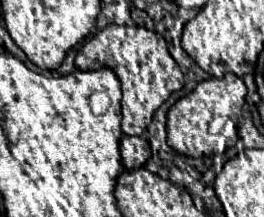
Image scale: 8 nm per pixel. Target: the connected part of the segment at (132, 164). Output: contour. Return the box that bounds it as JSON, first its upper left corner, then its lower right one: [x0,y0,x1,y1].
[119,136,151,170]

